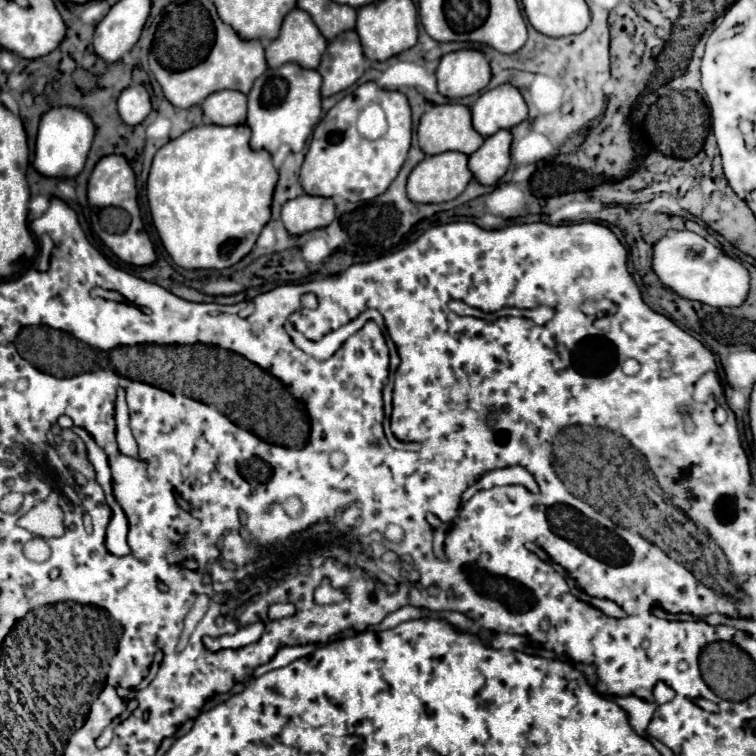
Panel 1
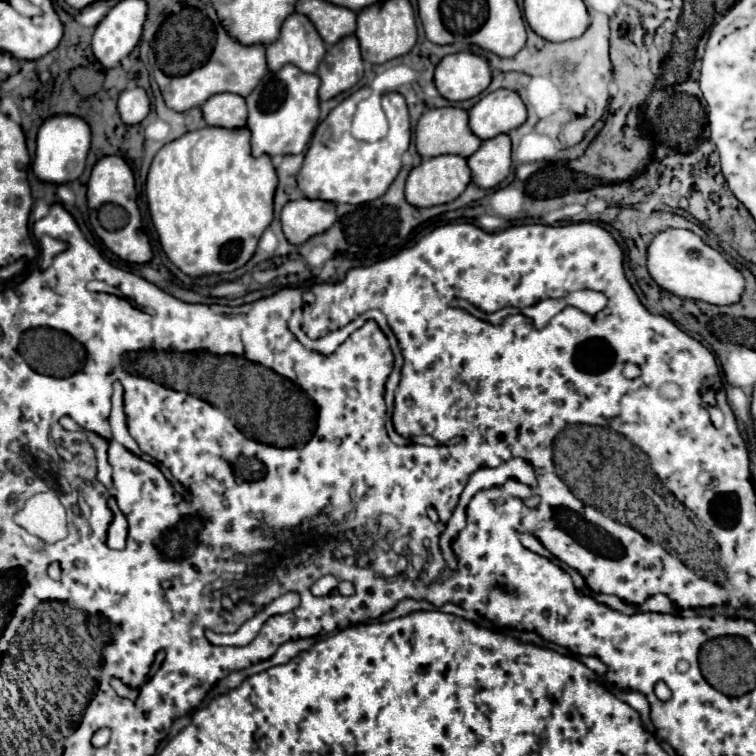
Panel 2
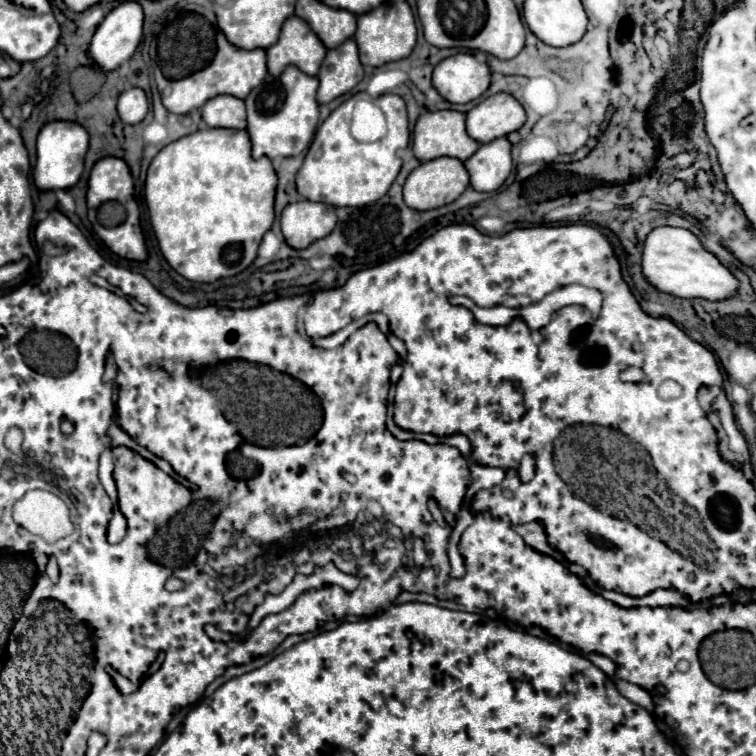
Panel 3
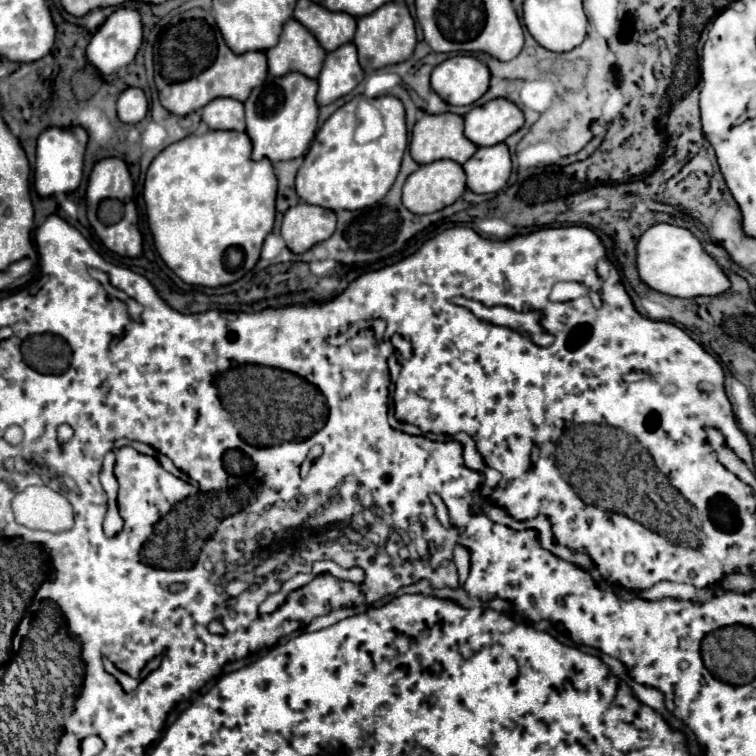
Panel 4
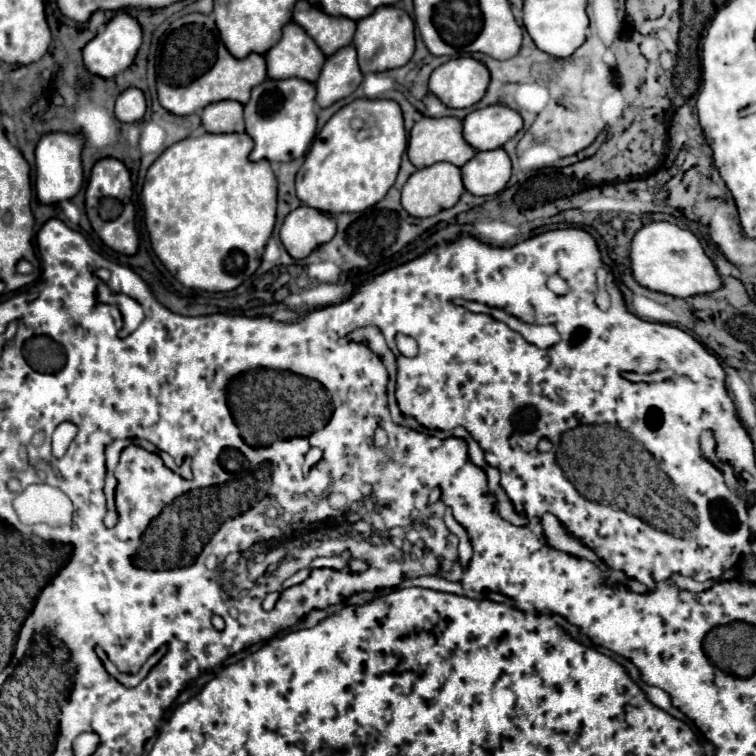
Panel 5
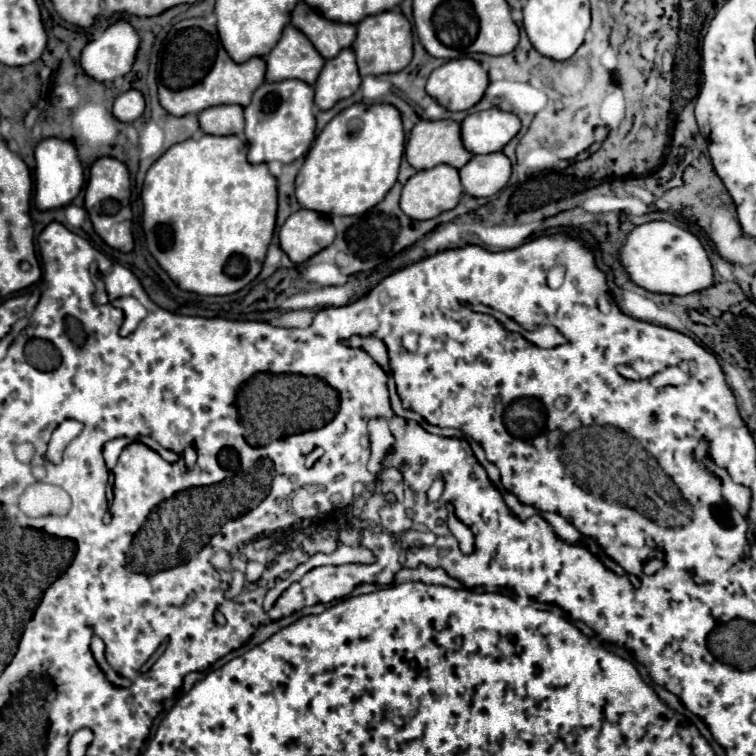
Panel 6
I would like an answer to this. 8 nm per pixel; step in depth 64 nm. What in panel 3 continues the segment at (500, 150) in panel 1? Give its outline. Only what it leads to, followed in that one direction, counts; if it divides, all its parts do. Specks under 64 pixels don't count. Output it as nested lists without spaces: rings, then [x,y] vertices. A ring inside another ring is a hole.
[[[496,138],[488,144],[480,144],[480,148],[464,162],[474,190],[492,192],[504,184],[512,170],[510,148],[512,144],[508,138]]]

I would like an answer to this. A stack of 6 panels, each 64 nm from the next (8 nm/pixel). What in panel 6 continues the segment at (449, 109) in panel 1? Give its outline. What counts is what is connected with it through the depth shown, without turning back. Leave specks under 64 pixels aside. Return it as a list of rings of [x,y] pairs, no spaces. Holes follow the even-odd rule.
[[[420,120],[410,132],[406,160],[416,170],[428,170],[438,164],[462,168],[472,158],[460,138],[460,124],[454,120]]]

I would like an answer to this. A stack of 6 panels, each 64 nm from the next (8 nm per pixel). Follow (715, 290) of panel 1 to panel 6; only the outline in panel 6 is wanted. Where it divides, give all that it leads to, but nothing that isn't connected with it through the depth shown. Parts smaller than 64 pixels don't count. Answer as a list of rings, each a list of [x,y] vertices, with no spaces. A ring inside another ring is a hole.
[[[656,220],[636,226],[620,252],[620,260],[630,274],[632,282],[660,294],[686,296],[692,292],[714,286],[712,264],[700,244],[700,240],[688,230],[666,220]]]

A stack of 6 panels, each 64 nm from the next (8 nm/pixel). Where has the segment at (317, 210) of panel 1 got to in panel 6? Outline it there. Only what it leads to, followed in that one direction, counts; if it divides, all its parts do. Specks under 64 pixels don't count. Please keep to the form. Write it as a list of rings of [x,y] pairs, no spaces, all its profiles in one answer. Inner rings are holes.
[[[298,210],[280,228],[280,246],[296,264],[306,262],[310,256],[332,244],[336,230],[326,216],[314,210]]]

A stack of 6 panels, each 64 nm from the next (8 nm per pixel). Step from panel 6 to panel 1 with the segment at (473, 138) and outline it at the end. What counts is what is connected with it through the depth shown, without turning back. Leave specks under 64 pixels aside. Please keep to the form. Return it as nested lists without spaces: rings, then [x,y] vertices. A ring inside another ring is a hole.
[[[500,84],[484,92],[472,106],[472,124],[484,136],[492,136],[500,128],[512,128],[526,120],[528,108],[514,84]]]

